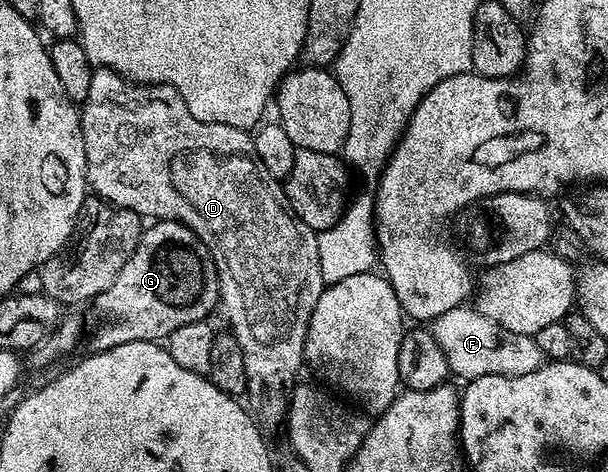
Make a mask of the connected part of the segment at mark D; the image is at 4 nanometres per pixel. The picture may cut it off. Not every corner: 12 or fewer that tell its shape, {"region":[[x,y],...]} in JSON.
{"region":[[97,68],[91,192],[194,231],[261,426],[326,288],[243,129]]}

